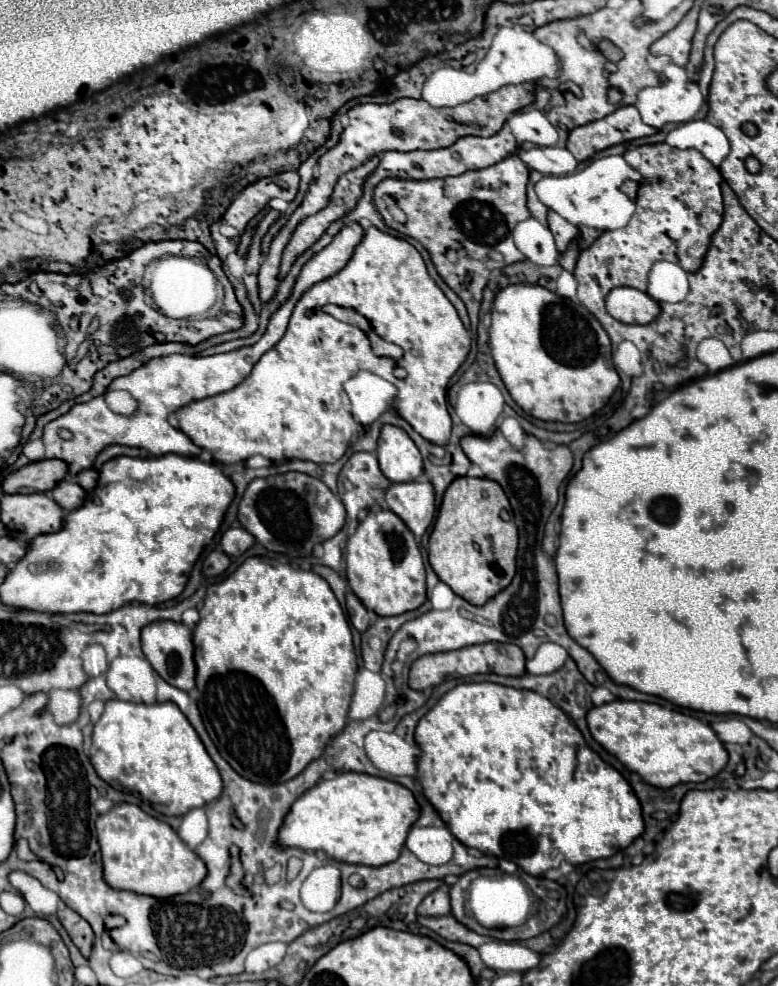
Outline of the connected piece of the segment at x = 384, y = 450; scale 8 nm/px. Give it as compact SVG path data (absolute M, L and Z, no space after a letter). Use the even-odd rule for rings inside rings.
M384 426L378 438L376 450L380 470L390 482L412 482L420 480L424 474L422 470L422 456L410 436L394 426Z

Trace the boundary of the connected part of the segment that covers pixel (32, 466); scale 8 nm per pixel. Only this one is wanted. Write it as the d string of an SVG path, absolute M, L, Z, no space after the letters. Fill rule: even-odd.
M40 460L30 462L28 466L12 472L4 478L2 488L6 494L34 494L34 492L50 492L58 482L68 474L68 464L64 460Z

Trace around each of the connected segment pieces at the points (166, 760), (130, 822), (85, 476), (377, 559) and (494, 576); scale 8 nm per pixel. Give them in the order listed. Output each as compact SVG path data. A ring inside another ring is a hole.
M108 700L106 710L94 724L90 762L96 774L116 790L128 790L140 794L144 800L168 806L170 816L184 816L192 808L200 808L222 794L222 778L208 756L204 744L196 736L186 716L172 702L162 704L134 704L124 700Z
M116 804L110 812L98 816L96 836L102 850L104 880L116 890L170 898L194 890L208 874L200 856L180 840L170 824L148 816L134 804Z
M88 470L88 472L80 472L80 476L76 476L76 482L86 490L92 492L98 484L98 472L96 470Z
M390 510L368 514L346 544L346 578L356 598L378 616L400 616L426 600L426 574L412 532Z
M460 476L456 478L444 492L440 512L430 536L430 566L438 574L438 578L452 588L454 594L462 596L466 602L474 606L484 606L488 600L492 600L496 594L500 594L516 576L516 550L518 550L518 528L516 524L504 522L500 518L502 508L508 508L508 498L500 484L488 478L470 478Z

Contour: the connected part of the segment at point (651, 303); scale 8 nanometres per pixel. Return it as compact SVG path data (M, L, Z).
M614 288L606 296L606 310L624 324L650 324L660 314L660 304L636 288Z

